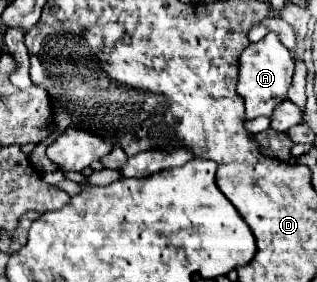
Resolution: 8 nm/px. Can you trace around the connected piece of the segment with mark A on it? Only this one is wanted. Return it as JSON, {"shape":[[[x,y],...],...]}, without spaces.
{"shape":[[[267,34],[263,40],[249,44],[245,52],[241,54],[239,64],[239,84],[237,92],[245,100],[245,118],[253,120],[257,116],[271,116],[273,108],[287,98],[287,90],[291,86],[293,78],[293,56],[291,52],[281,44],[277,34]]]}

